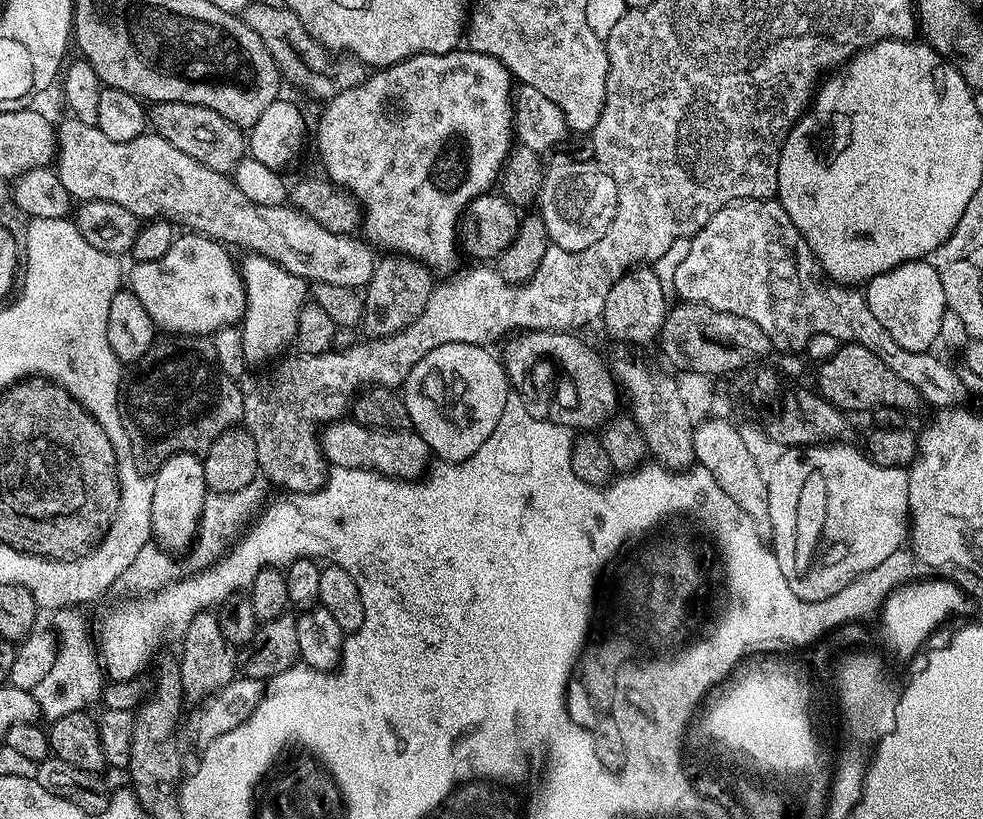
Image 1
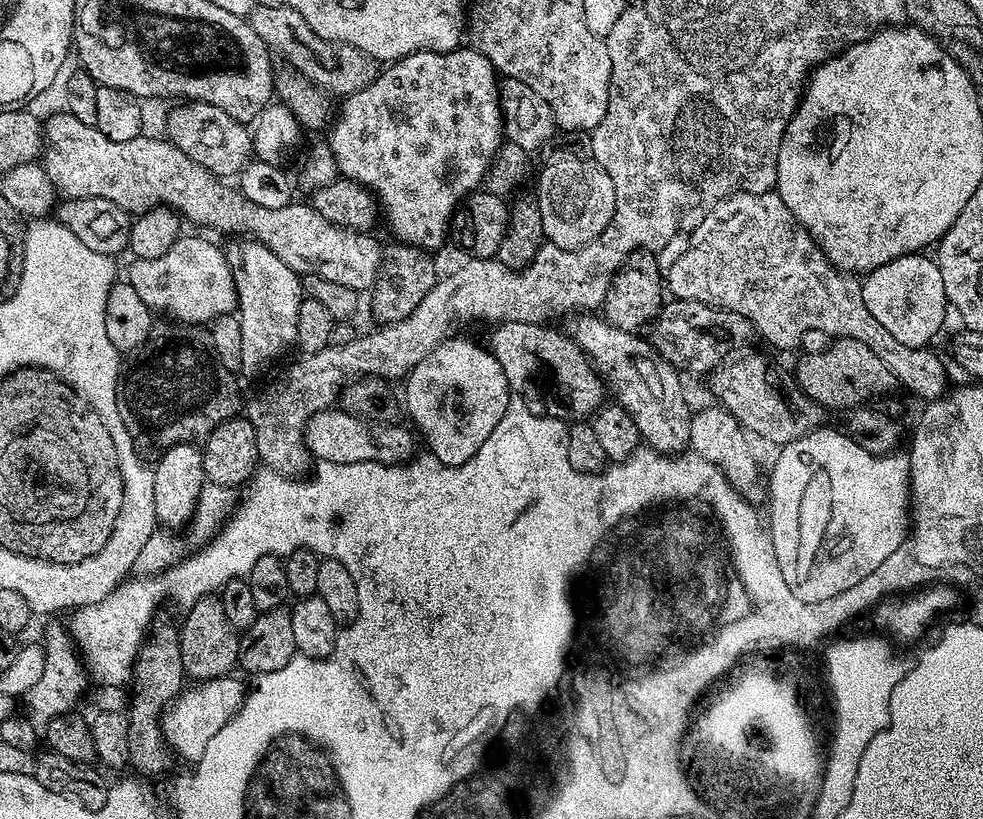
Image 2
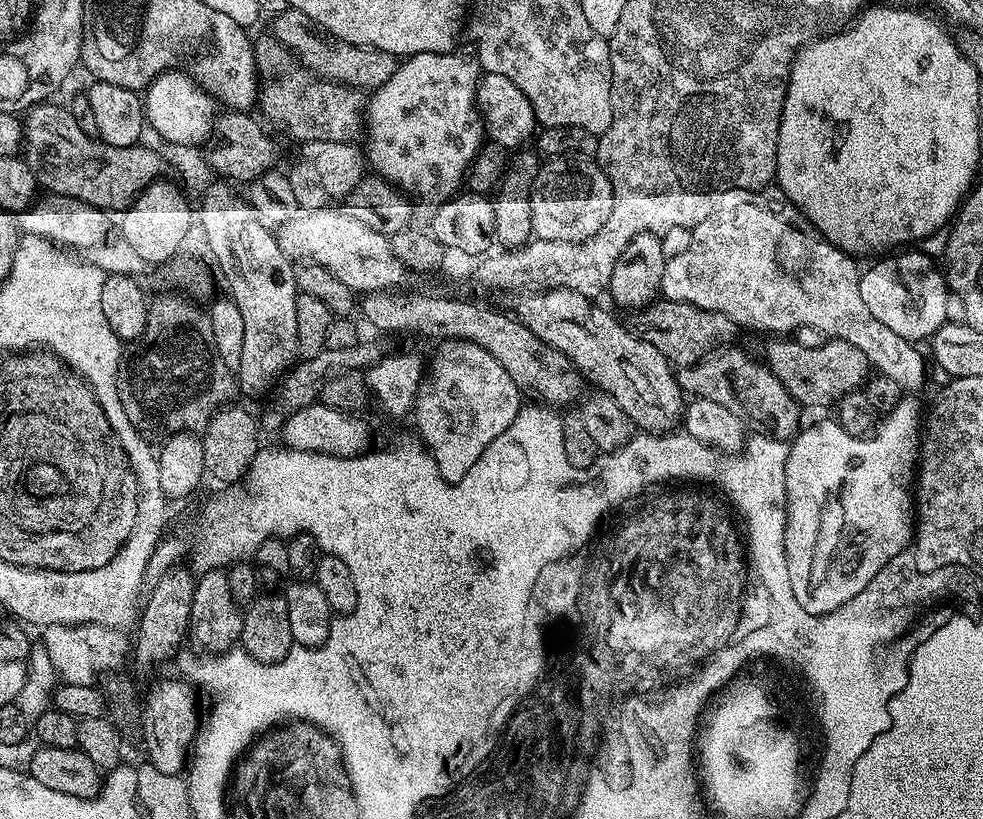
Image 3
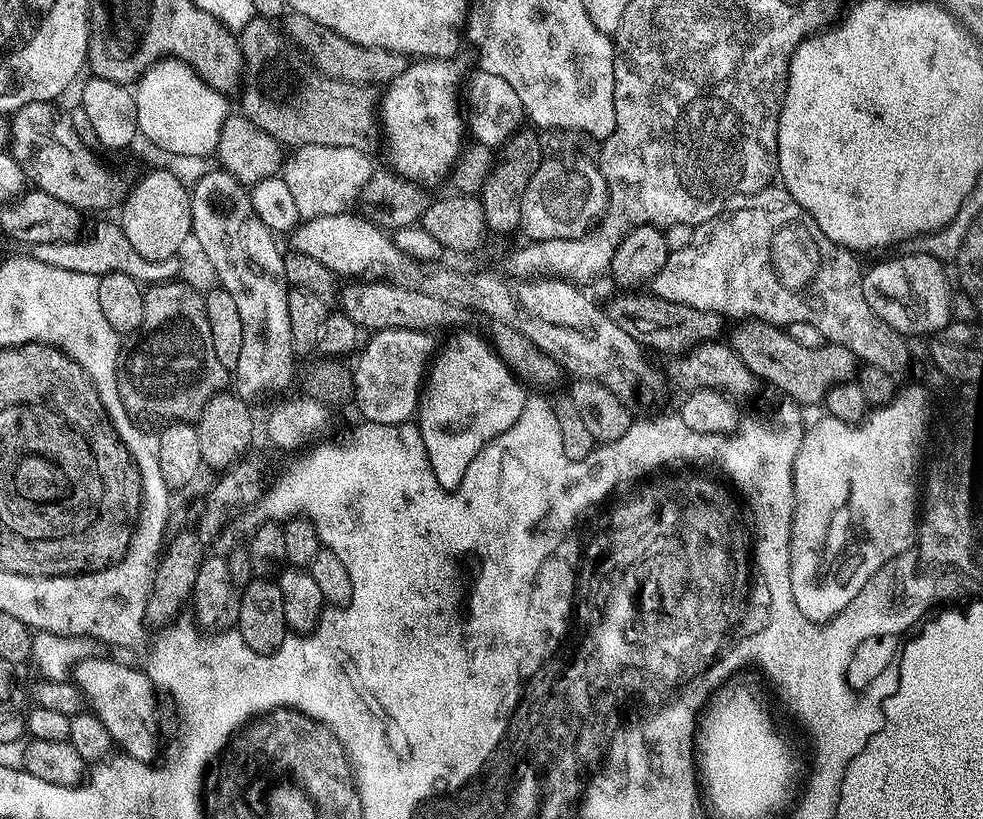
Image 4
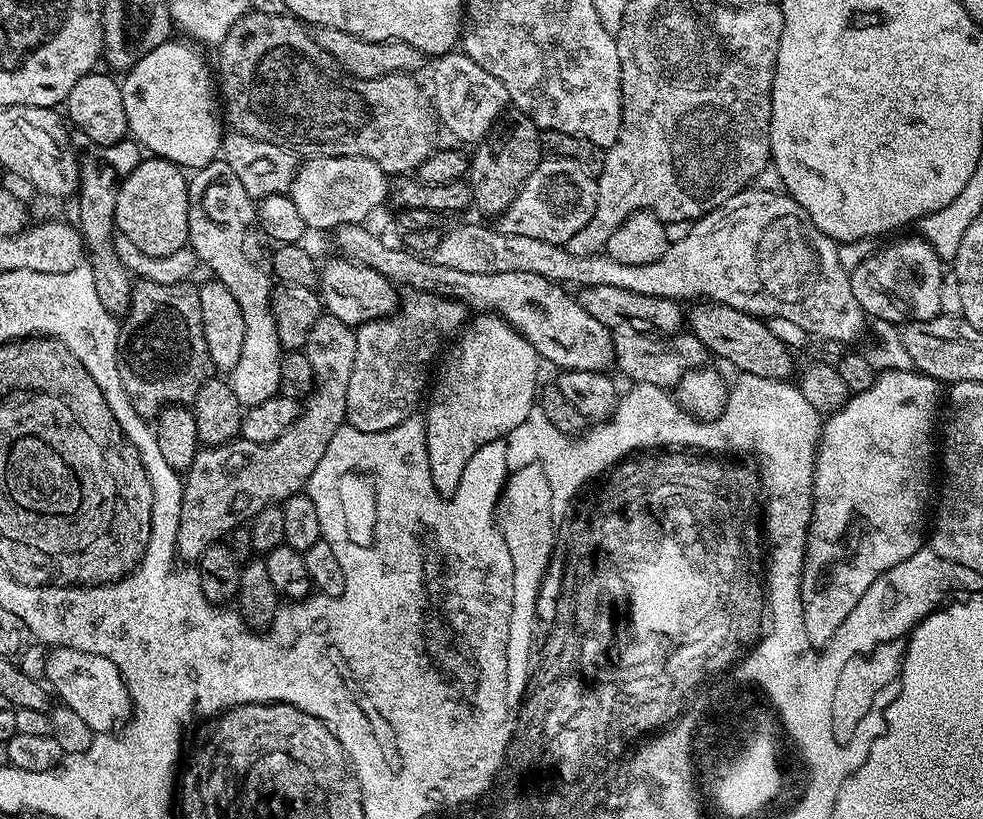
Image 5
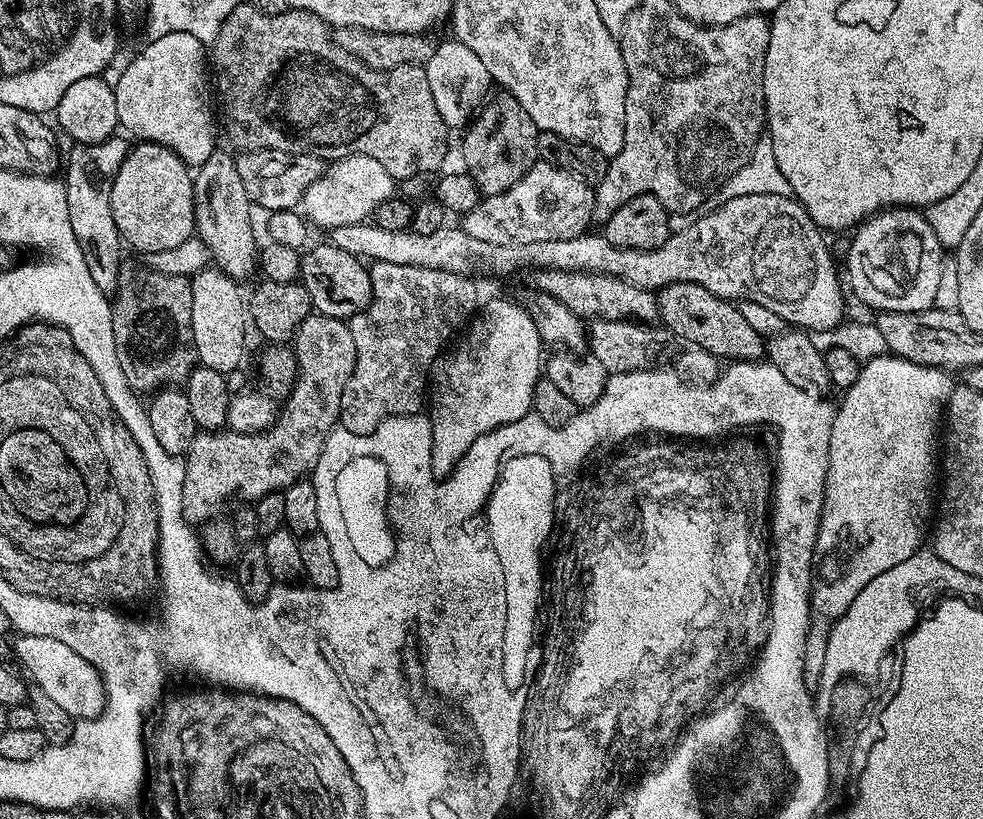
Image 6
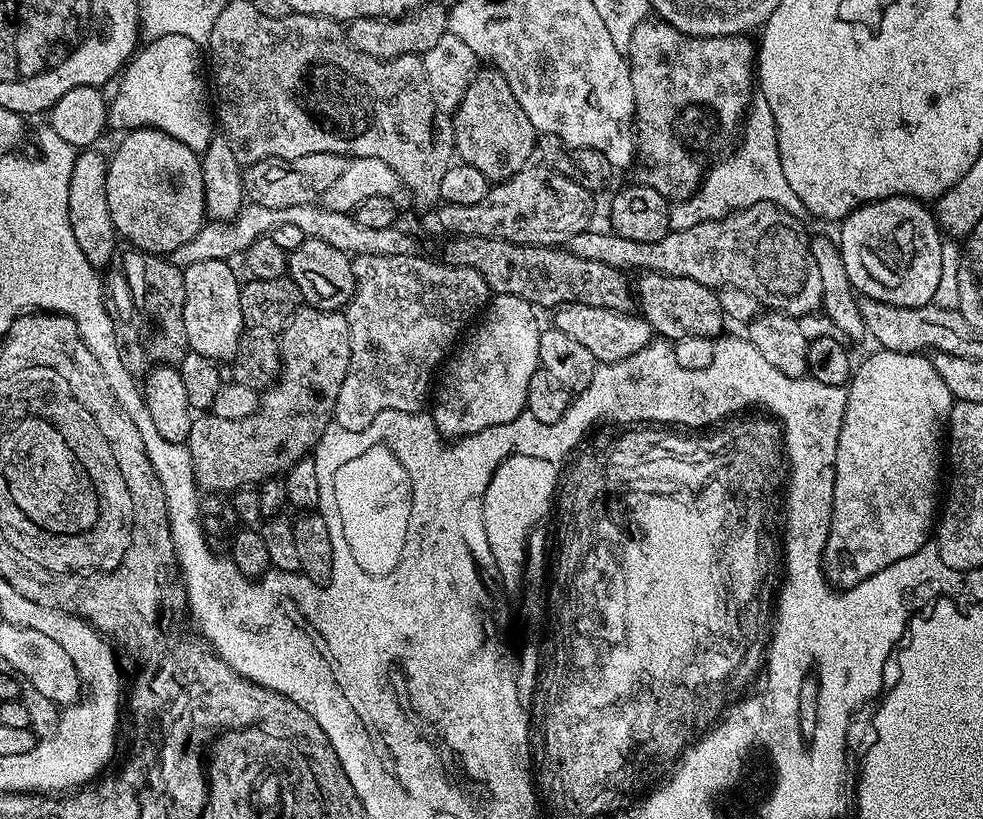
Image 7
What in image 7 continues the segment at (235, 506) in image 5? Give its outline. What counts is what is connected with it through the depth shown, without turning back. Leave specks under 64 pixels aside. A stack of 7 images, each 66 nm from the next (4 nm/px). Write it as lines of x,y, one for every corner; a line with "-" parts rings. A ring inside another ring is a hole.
301,307
300,311
292,315
283,332
279,333
280,376
261,395
257,412
237,420
218,418
211,414
200,414
193,419
186,443
194,466
197,489
208,494
233,494
240,488
259,486
265,480
283,477
301,458
315,449
323,431
334,420
332,411
338,390
342,390
342,382
346,378
344,324
347,321
343,311
323,312
317,308

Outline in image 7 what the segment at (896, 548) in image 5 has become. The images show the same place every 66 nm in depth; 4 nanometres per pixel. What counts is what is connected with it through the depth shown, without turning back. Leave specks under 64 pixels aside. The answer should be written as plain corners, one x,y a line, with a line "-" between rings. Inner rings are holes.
876,350
873,356
855,365
847,389
846,414
836,451
832,521
823,562
824,577
840,590
858,586
858,582
902,558
910,558
910,554
929,543
938,516
936,491
942,488
941,481
936,481
942,476
942,441
954,403
950,386
942,382
931,359
914,352

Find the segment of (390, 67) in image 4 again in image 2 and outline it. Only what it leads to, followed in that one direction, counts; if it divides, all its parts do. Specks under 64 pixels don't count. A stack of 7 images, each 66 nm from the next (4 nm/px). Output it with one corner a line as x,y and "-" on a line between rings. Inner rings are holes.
257,3
246,19
254,34
262,38
269,53
277,57
280,55
287,67
302,74
312,84
323,88
333,97
349,96
351,92
362,90
376,80
378,62
373,56
367,56
362,50
349,44
333,44
331,40
324,40
318,34
314,34
314,30
306,26
306,18
302,18
298,10
288,7
287,3
282,6
262,6

